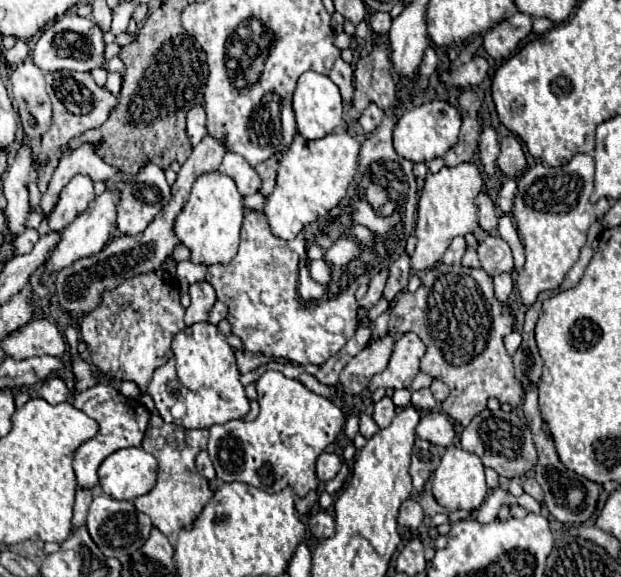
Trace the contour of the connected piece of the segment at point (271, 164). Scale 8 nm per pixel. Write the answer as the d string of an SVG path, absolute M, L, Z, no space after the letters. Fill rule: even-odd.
M269 157L267 161L263 161L261 165L255 167L255 171L263 177L263 193L271 195L275 189L275 177L277 177L277 167L279 167L279 159L277 157Z

